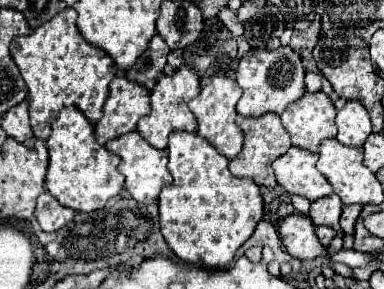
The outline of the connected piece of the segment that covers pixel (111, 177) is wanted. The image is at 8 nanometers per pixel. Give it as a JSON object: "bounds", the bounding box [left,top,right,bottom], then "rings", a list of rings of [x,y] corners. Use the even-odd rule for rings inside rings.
{"bounds":[45,108,123,212],"rings":[[[63,108],[59,112],[53,132],[45,142],[49,148],[49,170],[45,188],[59,200],[59,204],[77,212],[93,212],[107,204],[109,198],[117,196],[123,188],[123,176],[117,172],[119,156],[105,150],[95,140],[93,124],[79,112],[79,108]]]}

